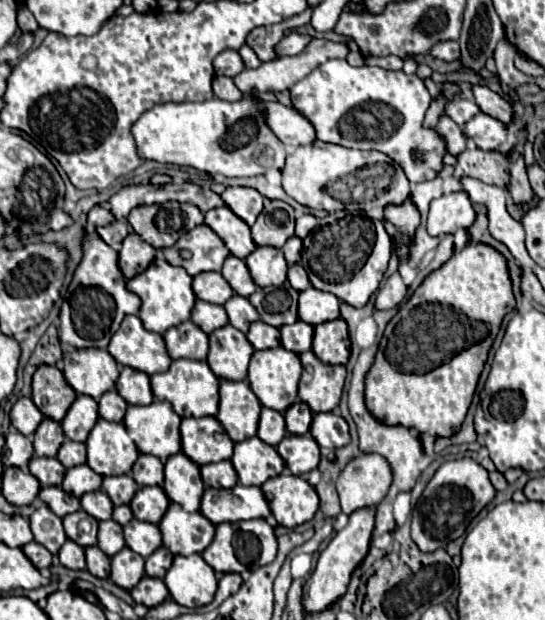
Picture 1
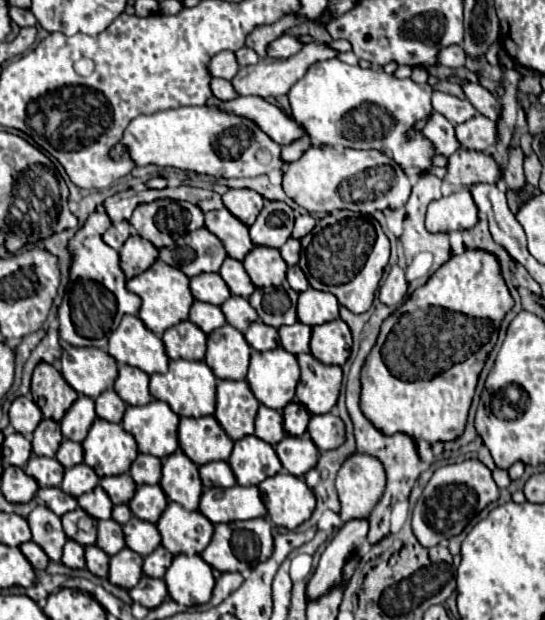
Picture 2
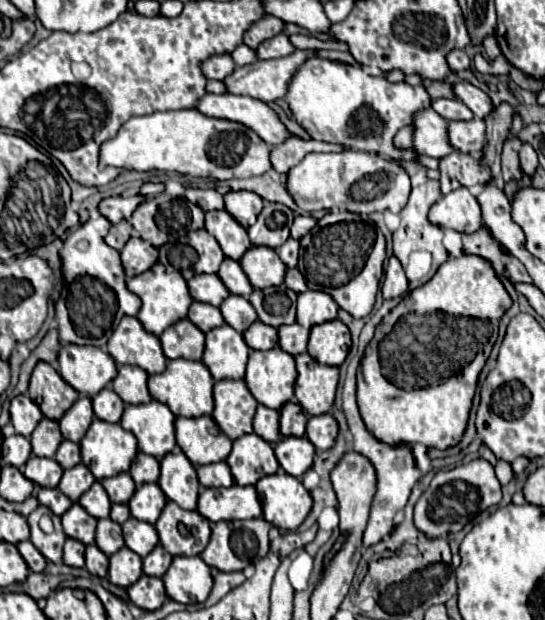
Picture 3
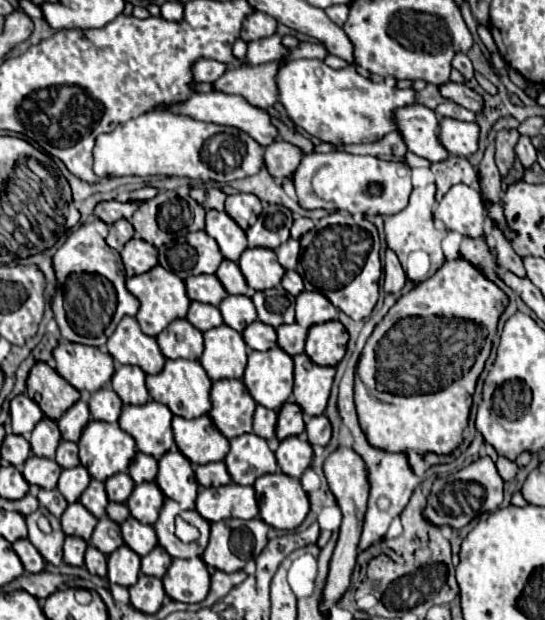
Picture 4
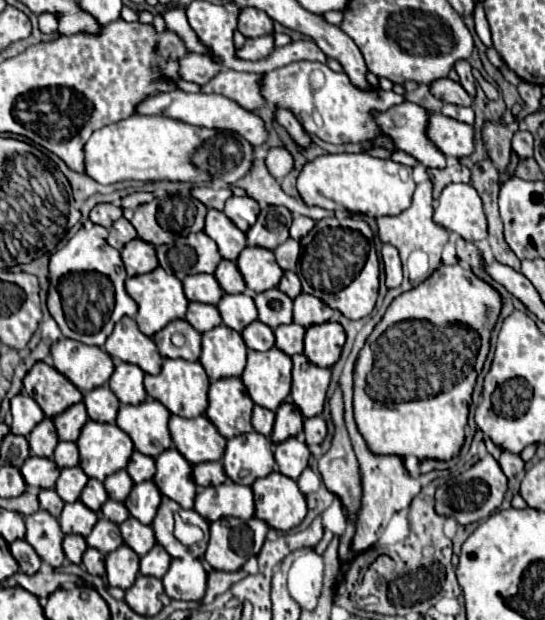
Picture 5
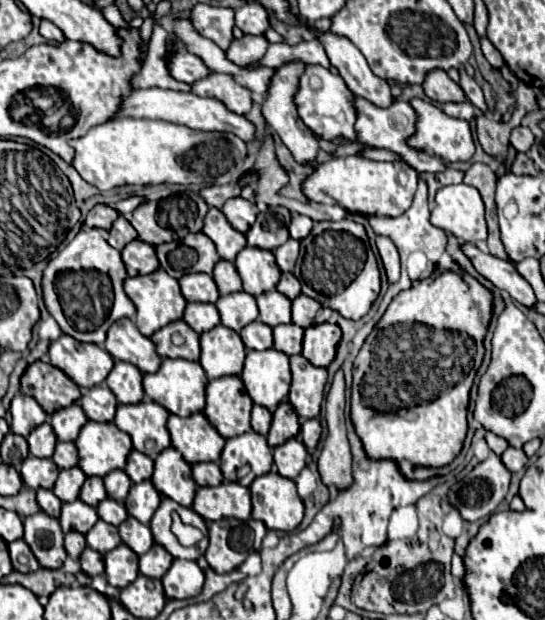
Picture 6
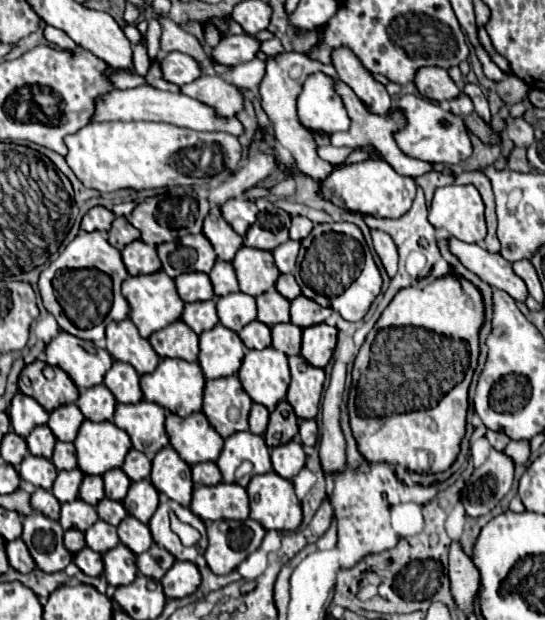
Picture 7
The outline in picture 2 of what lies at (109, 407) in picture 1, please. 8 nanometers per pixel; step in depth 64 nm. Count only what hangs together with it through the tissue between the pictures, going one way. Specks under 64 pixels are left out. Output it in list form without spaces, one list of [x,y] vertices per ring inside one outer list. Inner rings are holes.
[[[112,388],[104,390],[94,402],[96,402],[98,418],[108,420],[108,422],[120,422],[122,420],[124,410],[126,410],[126,402]]]

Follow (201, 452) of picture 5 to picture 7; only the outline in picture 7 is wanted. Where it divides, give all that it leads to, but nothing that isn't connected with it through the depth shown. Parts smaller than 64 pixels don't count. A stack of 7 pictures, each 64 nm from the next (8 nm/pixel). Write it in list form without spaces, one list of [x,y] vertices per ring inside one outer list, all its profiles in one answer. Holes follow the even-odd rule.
[[[202,412],[180,418],[176,414],[166,416],[166,434],[170,446],[180,454],[186,464],[214,462],[222,452],[224,438],[206,422]]]

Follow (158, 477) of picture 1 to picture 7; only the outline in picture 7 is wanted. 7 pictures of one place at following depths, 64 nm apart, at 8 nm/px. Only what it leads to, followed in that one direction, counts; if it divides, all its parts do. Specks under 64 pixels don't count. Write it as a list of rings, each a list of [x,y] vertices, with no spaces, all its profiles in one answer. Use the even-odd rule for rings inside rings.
[[[130,450],[128,454],[126,454],[126,460],[124,460],[124,464],[122,464],[122,470],[126,472],[126,476],[130,478],[130,480],[134,480],[134,482],[138,482],[138,480],[144,480],[144,478],[148,478],[150,476],[150,460],[142,454],[142,452],[138,452],[138,450]]]

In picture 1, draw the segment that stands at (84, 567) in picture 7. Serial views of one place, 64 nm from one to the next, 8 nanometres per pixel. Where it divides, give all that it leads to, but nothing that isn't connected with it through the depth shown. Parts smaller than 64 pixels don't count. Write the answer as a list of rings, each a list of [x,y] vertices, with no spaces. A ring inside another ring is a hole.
[[[98,546],[86,548],[86,564],[88,564],[90,574],[94,574],[98,578],[110,576],[110,558]]]

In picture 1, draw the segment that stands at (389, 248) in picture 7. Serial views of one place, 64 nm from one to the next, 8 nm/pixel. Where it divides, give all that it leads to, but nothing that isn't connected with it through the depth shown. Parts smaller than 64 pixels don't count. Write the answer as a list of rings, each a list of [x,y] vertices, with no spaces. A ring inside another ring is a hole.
[[[394,272],[386,282],[384,286],[378,290],[376,294],[376,308],[378,310],[390,310],[390,308],[396,308],[406,296],[406,284],[402,282],[400,274]]]

